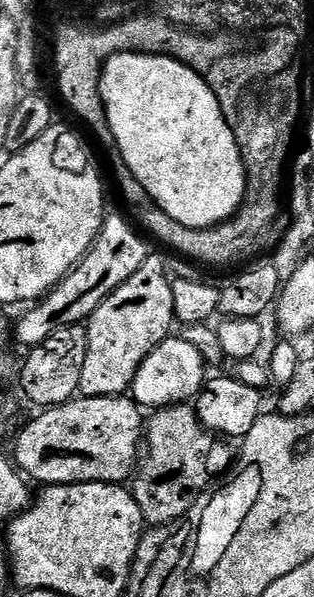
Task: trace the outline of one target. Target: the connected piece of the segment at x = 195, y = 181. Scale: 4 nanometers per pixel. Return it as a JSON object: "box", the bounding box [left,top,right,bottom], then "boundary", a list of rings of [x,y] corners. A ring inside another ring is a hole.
{"box":[101,51,245,231],"boundary":[[[124,51],[118,55],[112,55],[103,64],[101,105],[113,134],[116,154],[125,162],[127,169],[131,169],[131,173],[139,181],[139,185],[153,198],[154,203],[158,207],[162,207],[175,221],[179,221],[179,225],[190,227],[195,231],[208,231],[229,222],[241,210],[241,205],[245,202],[245,166],[241,160],[241,150],[233,136],[230,120],[223,117],[223,113],[219,109],[219,101],[206,83],[204,74],[191,70],[185,64],[181,64],[179,60],[169,56],[142,55],[135,51]]]}

